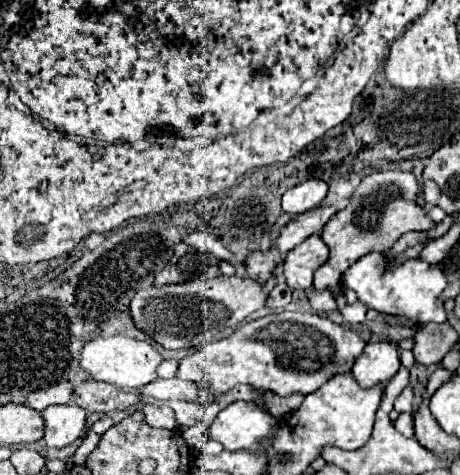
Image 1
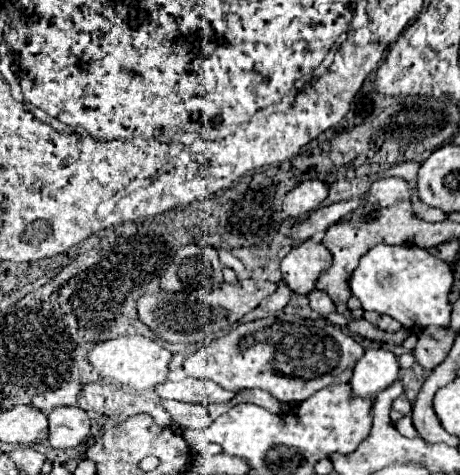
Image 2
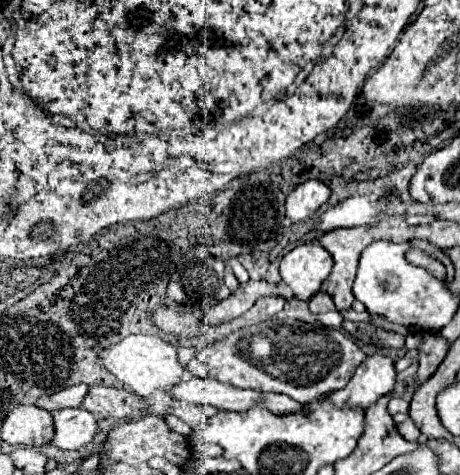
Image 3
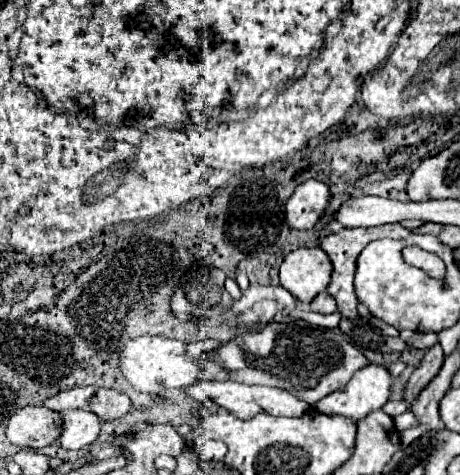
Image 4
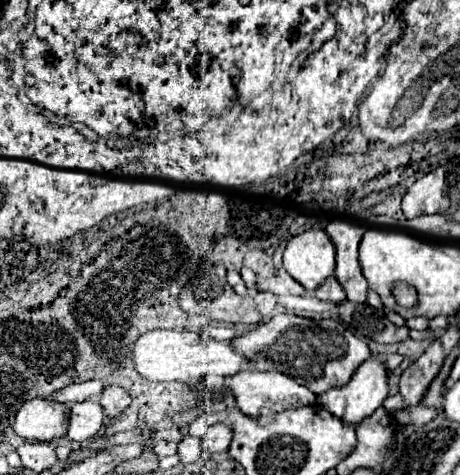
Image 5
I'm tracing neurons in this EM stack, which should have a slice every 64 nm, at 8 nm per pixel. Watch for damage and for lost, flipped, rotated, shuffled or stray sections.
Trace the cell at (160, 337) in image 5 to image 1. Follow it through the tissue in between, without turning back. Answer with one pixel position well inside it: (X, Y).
(121, 361)

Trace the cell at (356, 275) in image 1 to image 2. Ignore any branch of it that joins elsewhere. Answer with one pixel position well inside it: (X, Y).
(404, 283)

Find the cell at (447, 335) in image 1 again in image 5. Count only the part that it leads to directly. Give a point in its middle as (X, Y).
(415, 382)

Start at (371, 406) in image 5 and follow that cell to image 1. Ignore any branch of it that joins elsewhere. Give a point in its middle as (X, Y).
(380, 362)

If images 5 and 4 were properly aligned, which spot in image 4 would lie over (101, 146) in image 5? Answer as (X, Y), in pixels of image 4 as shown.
(105, 132)

